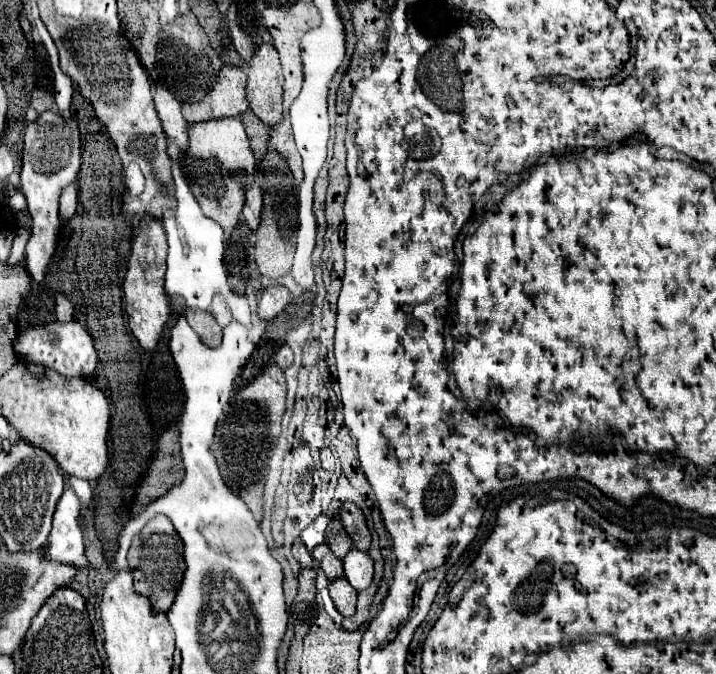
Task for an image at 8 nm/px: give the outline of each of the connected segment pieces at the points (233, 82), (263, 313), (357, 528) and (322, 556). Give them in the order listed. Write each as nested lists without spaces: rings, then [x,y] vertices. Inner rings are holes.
[[[223,64],[207,94],[199,102],[183,104],[185,120],[199,122],[217,116],[241,116],[249,108],[245,98],[245,86],[247,76],[243,68]]]
[[[269,286],[263,290],[261,300],[257,304],[257,316],[263,320],[275,318],[279,312],[285,310],[285,306],[291,304],[291,294],[283,286]]]
[[[345,502],[345,504],[341,506],[339,516],[341,516],[341,522],[343,522],[347,534],[353,538],[355,548],[367,552],[367,550],[369,550],[369,544],[371,544],[371,534],[369,534],[369,530],[367,530],[363,512],[361,512],[353,502]]]
[[[325,542],[319,544],[319,546],[315,546],[313,552],[311,552],[311,556],[313,556],[313,560],[317,562],[317,566],[325,572],[325,576],[331,582],[335,578],[341,578],[343,576],[343,564],[341,564],[341,560],[331,552],[331,548]]]

